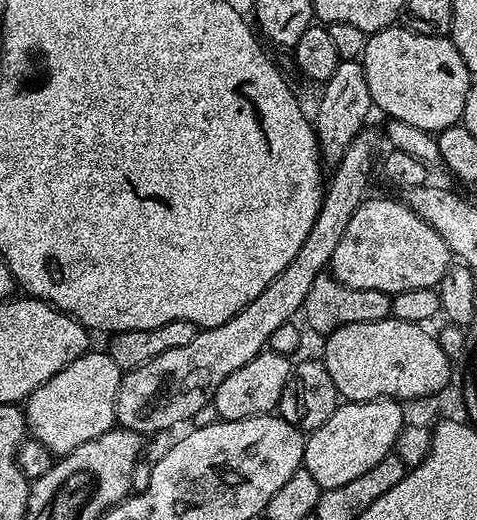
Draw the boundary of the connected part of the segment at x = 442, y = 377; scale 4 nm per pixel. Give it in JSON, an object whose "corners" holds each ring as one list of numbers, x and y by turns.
{"corners":[[386,317,374,324,346,324,333,334,323,339,324,355,322,361,334,388,340,393,344,402,369,402,379,398,424,398,435,396,440,389,449,385,448,378,454,370,453,363,448,361,446,352,442,352,439,337,435,333,427,334,425,327,418,322,407,322,394,317]]}

